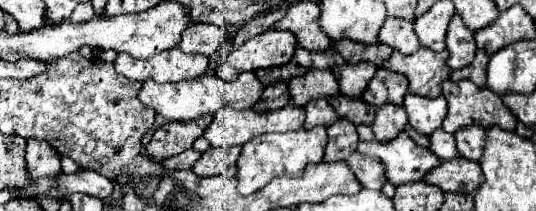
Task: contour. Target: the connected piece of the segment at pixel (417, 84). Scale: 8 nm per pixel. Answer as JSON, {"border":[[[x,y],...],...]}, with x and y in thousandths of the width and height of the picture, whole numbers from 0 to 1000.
{"border":[[[785,218],[778,246],[756,265],[744,237],[733,237],[729,275],[715,294],[718,322],[729,322],[733,341],[748,341],[763,379],[763,436],[812,464],[823,445],[823,398],[838,379],[841,332],[834,313],[838,246],[808,246],[793,218]]]}

